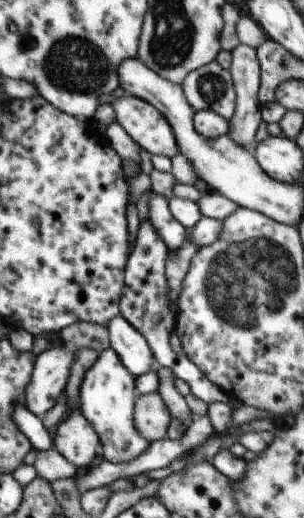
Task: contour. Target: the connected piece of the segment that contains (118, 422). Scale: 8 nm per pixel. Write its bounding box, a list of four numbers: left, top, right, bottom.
[79,347,150,464]

